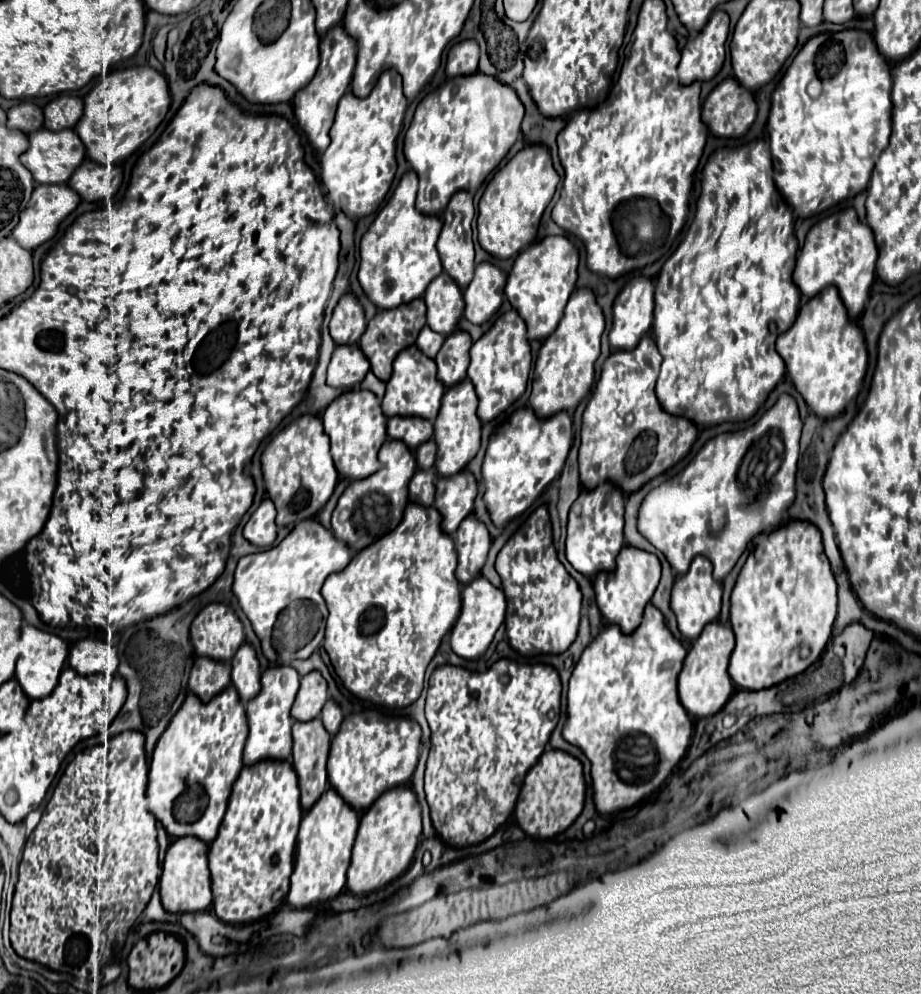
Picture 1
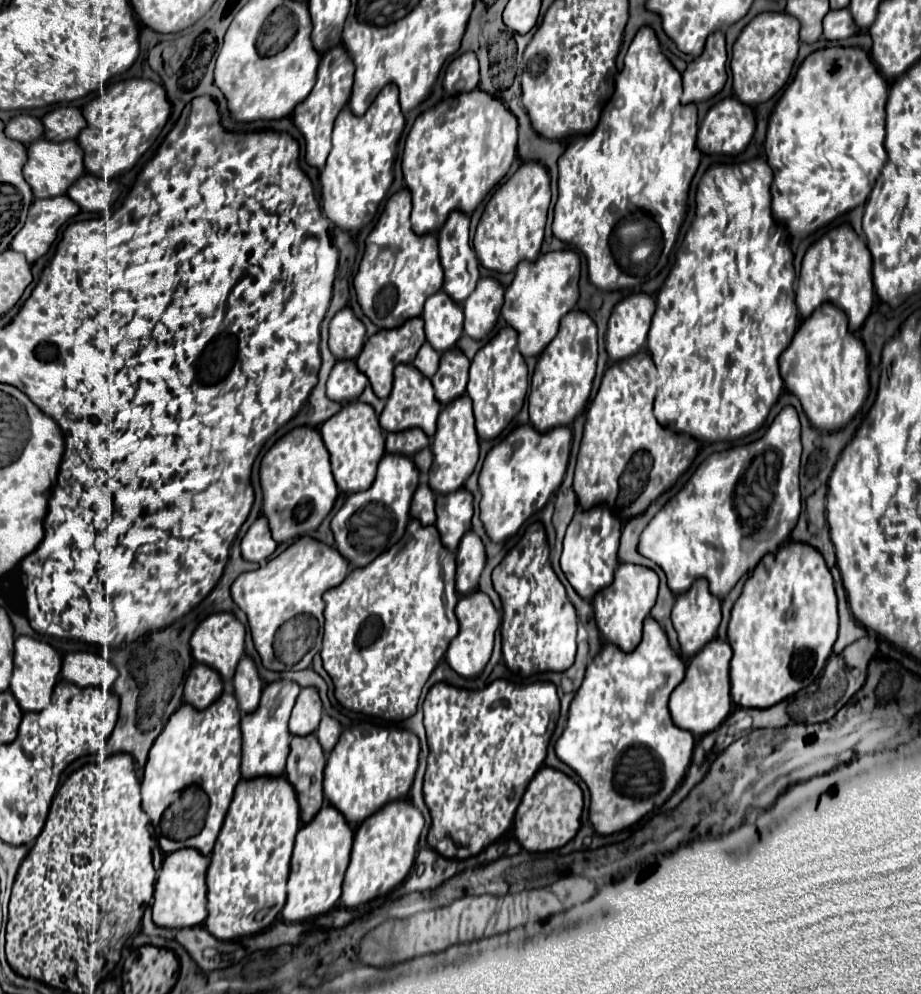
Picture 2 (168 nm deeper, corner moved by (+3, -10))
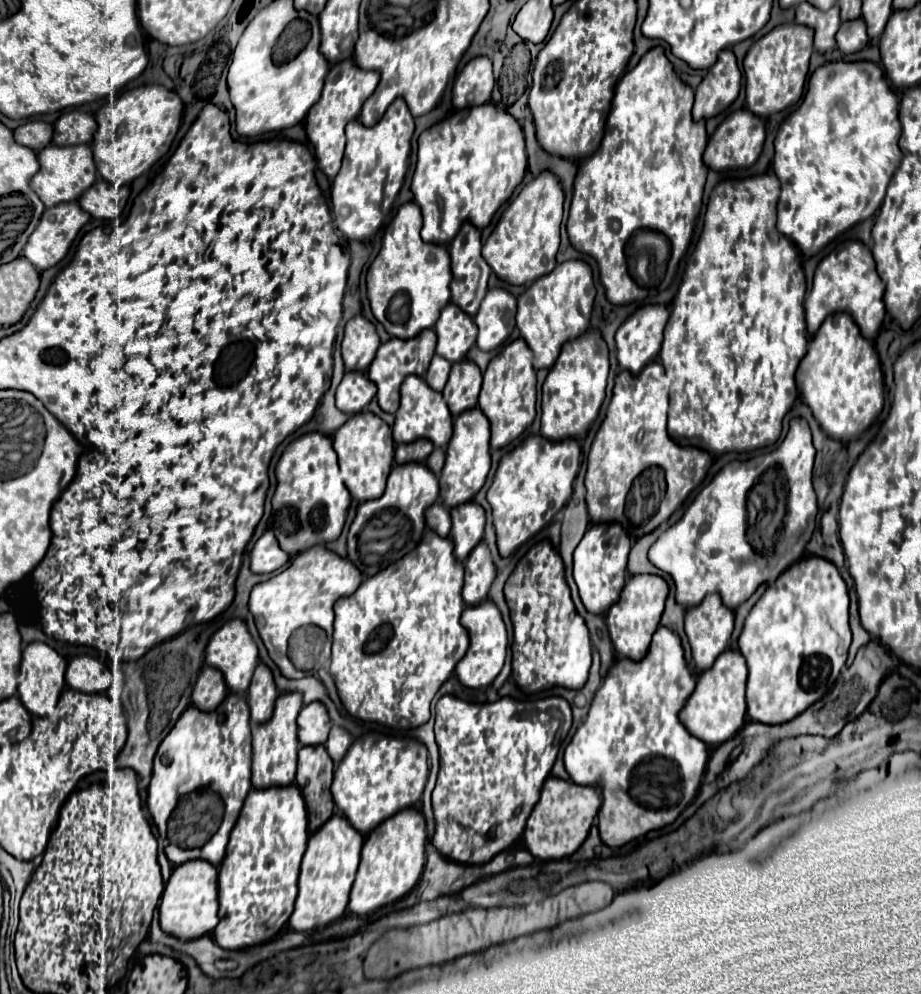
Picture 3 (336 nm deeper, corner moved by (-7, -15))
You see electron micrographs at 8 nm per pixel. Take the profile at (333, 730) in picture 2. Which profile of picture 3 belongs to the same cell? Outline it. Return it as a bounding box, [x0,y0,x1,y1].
[324,726,352,764]

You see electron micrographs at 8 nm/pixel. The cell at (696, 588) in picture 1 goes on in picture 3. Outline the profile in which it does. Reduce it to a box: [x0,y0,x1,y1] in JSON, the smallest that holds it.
[686,594,734,670]

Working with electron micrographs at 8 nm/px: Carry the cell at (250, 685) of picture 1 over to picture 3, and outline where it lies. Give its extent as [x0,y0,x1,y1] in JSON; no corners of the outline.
[248,664,278,722]

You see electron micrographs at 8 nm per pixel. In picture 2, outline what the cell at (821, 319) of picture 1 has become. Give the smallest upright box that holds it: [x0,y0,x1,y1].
[780,303,870,431]

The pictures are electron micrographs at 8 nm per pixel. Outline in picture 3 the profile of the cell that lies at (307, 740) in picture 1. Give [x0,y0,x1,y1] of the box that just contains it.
[296,746,334,832]

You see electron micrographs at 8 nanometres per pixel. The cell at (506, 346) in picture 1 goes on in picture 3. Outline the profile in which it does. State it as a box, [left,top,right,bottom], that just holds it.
[478,338,536,450]

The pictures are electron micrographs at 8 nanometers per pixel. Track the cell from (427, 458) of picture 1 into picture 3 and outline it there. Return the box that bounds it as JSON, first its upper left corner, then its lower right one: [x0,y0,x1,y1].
[426,448,444,476]

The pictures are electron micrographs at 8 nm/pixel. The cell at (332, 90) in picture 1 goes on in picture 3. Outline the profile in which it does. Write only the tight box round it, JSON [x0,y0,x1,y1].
[306,58,380,178]

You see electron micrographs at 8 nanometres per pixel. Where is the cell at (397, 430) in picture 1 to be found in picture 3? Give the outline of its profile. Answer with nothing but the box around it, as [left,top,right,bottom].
[396,440,434,464]

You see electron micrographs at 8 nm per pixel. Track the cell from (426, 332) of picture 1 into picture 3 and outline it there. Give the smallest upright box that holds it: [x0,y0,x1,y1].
[424,354,452,392]

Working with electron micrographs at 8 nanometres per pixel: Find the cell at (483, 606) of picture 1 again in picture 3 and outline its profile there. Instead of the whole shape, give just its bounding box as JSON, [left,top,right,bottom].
[456,600,508,688]

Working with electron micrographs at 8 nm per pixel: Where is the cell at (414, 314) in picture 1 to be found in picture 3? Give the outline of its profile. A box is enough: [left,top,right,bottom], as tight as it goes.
[368,330,436,414]

